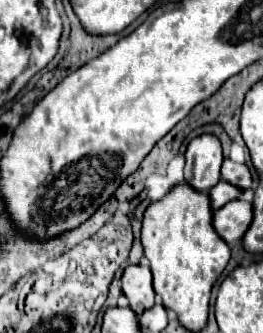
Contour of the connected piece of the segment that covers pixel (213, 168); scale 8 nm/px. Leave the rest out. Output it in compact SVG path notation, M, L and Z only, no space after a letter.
M199 136L191 140L185 152L185 180L197 192L209 192L219 182L219 168L223 162L221 144L215 136Z

